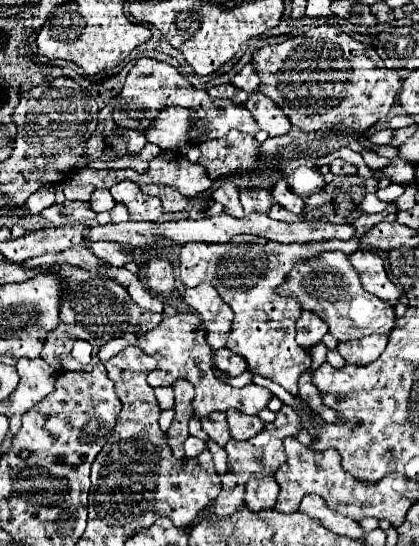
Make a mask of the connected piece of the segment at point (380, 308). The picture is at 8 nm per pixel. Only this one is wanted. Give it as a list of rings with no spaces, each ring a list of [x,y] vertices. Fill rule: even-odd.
[[[325,251],[317,257],[311,257],[309,261],[305,259],[295,263],[295,267],[289,271],[287,279],[275,289],[275,293],[297,299],[303,311],[315,311],[315,315],[327,321],[329,331],[337,341],[361,339],[371,333],[387,335],[393,329],[393,307],[363,291],[363,285],[359,283],[359,273],[351,265],[349,257],[341,251]]]

